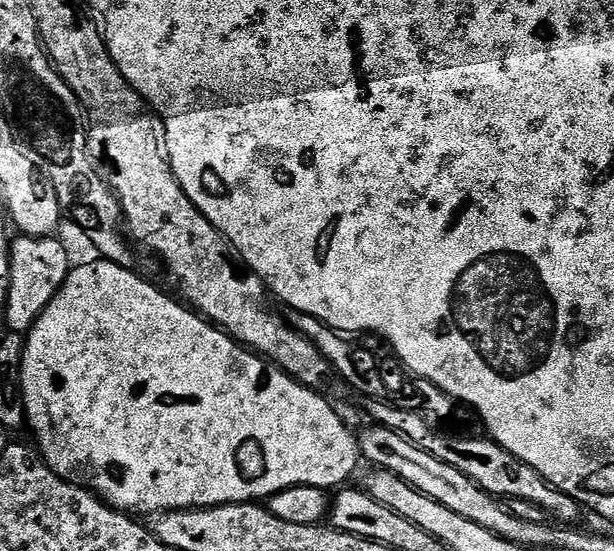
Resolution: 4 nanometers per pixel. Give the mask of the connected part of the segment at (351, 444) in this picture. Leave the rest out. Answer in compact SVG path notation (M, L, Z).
M104 260L96 261L89 262L86 266L74 265L70 269L67 280L57 290L57 295L53 297L51 304L47 304L25 338L25 351L21 357L21 400L25 403L28 429L33 429L33 434L37 437L39 457L51 468L51 472L97 495L100 501L115 510L138 510L141 514L149 514L148 516L160 516L170 510L206 510L208 506L233 506L237 502L257 504L292 486L314 486L329 492L348 483L345 481L356 472L357 462L362 461L361 450L357 446L357 434L345 427L344 420L333 411L326 395L308 390L280 366L273 365L260 354L242 346L176 297L168 298L163 291L156 290L139 275L132 274L134 271L130 267Z

